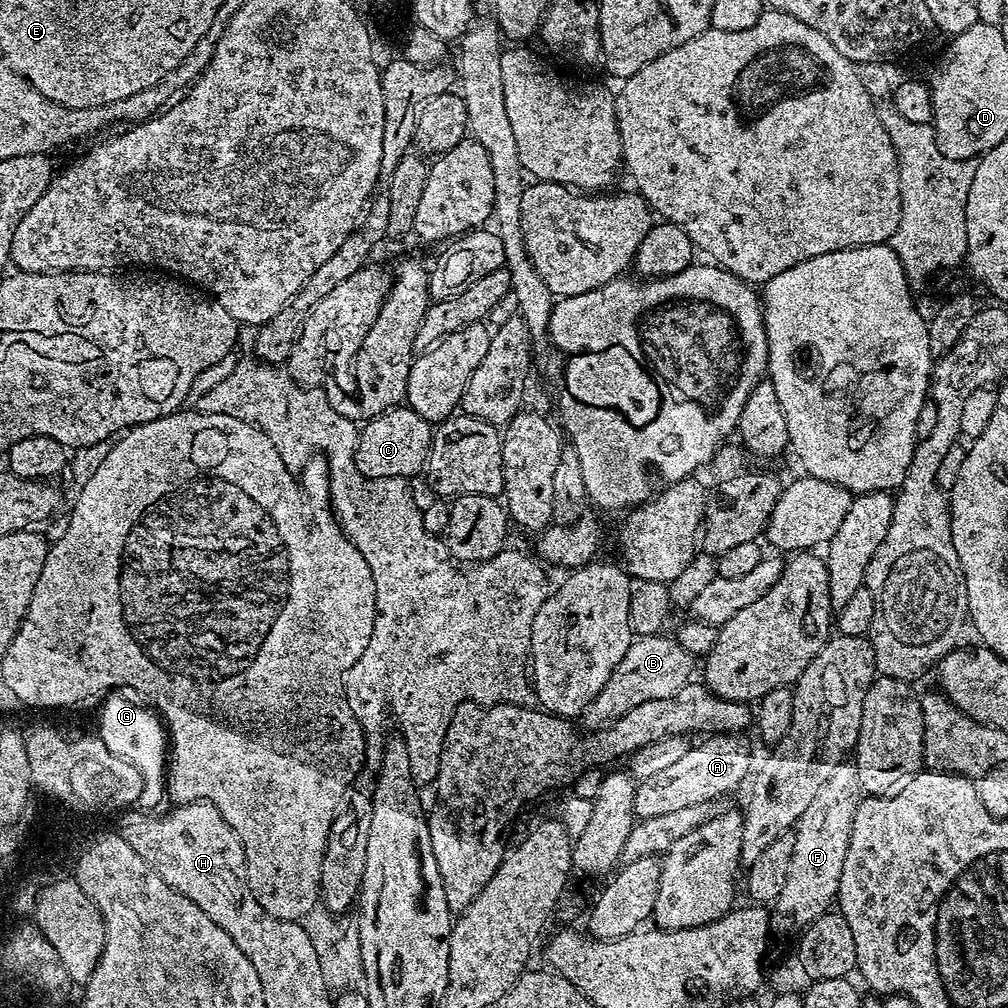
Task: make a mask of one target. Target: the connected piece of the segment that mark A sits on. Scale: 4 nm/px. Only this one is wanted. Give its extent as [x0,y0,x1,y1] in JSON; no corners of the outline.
[634,734,752,820]

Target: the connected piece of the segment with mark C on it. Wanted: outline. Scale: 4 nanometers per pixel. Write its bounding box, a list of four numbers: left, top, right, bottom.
[356,406,433,478]

